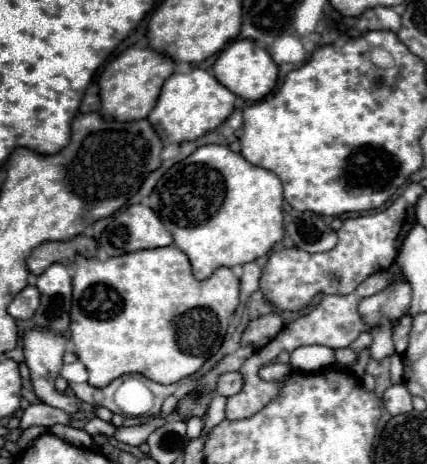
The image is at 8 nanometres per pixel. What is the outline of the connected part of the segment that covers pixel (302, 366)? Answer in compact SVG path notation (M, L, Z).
M321 344L301 346L291 352L291 368L303 374L315 374L335 364L335 352Z

